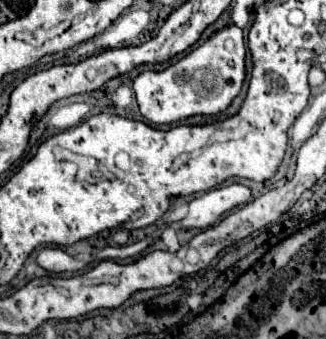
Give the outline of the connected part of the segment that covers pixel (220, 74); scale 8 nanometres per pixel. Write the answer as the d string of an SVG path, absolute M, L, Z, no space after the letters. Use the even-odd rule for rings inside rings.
M235 25L223 27L203 45L193 49L175 65L163 71L145 71L135 77L135 97L139 111L151 123L175 123L189 115L215 115L229 107L241 91L245 79L245 41L243 31Z

